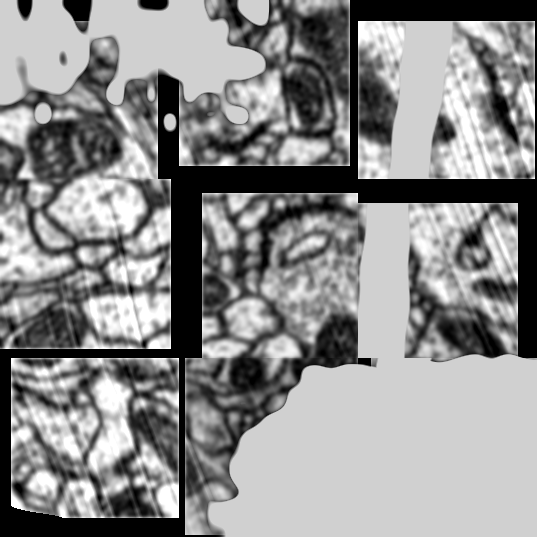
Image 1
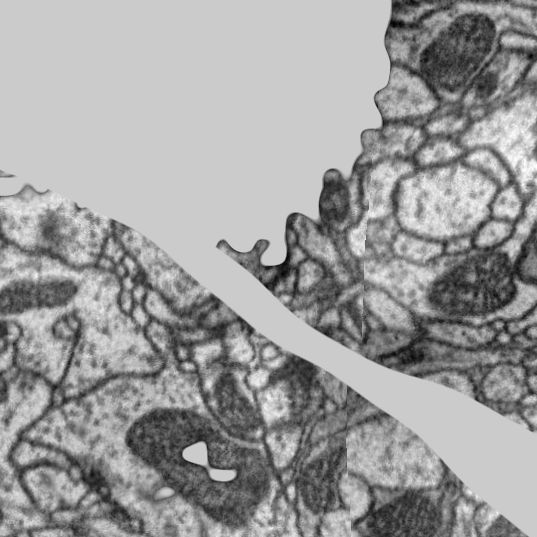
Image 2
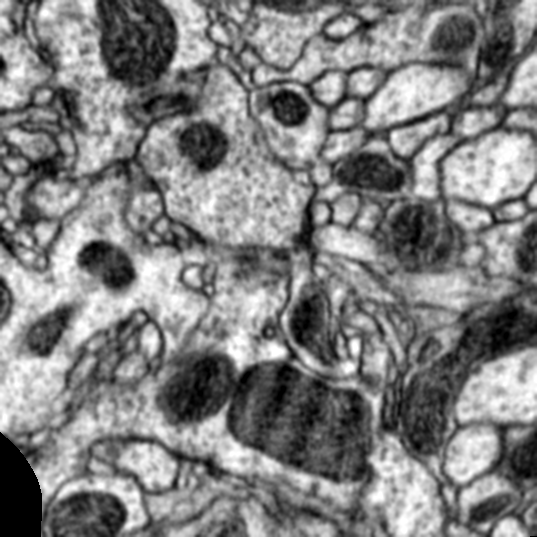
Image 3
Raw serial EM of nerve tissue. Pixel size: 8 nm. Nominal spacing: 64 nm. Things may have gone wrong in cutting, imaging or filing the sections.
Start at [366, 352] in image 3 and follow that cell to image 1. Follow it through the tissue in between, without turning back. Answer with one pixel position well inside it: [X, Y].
[273, 47]

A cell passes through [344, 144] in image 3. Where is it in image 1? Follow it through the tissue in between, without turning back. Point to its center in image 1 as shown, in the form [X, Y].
[249, 317]

